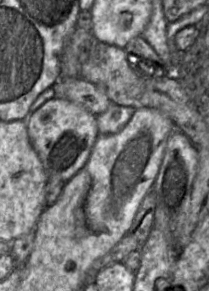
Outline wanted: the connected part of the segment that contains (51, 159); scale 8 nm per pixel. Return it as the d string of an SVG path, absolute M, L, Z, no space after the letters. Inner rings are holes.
M60 96L46 101L34 113L29 113L26 123L31 144L45 172L49 178L59 178L64 183L86 164L99 136L96 116Z

